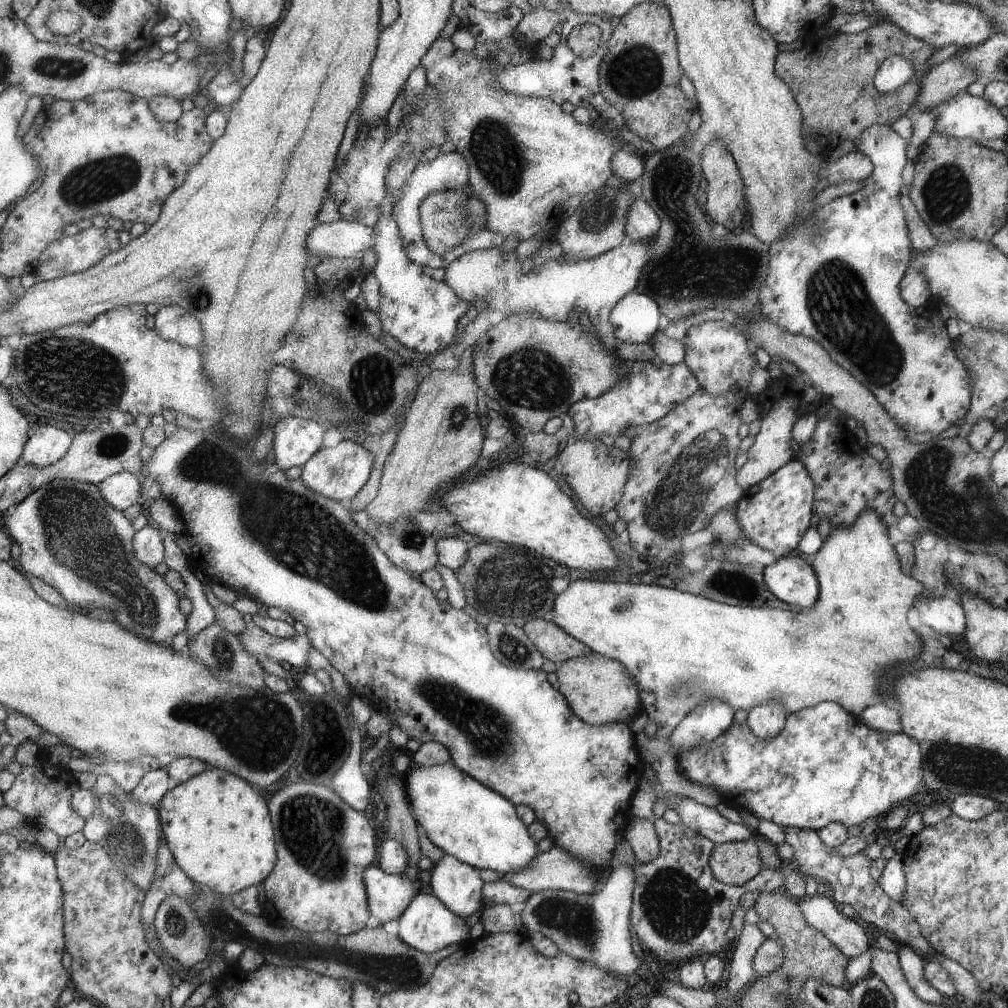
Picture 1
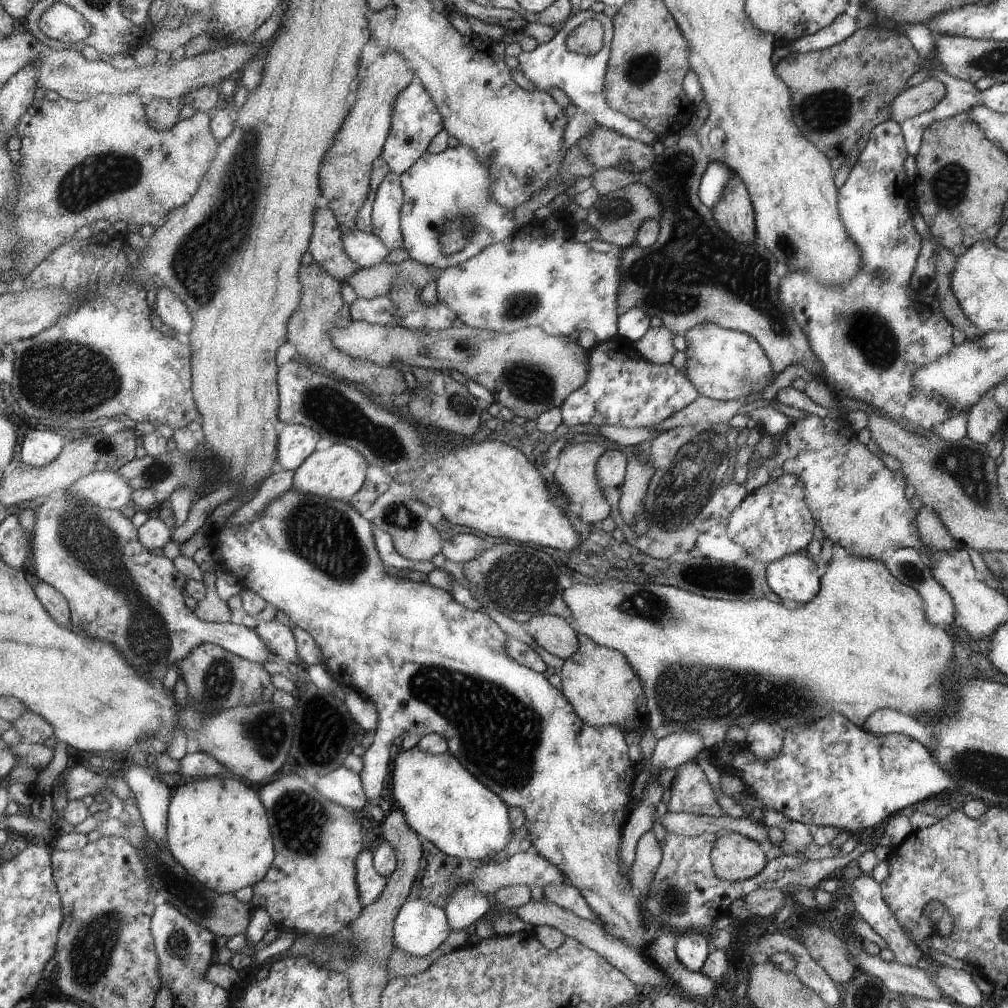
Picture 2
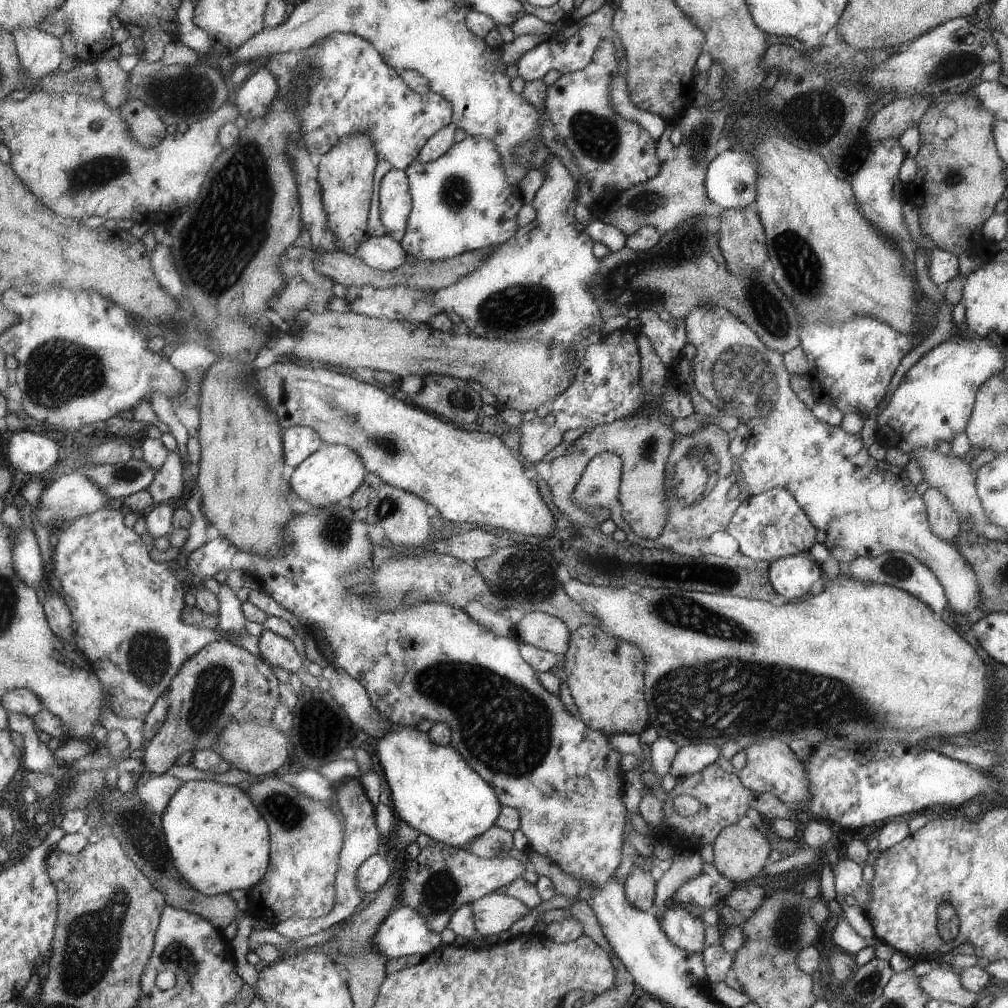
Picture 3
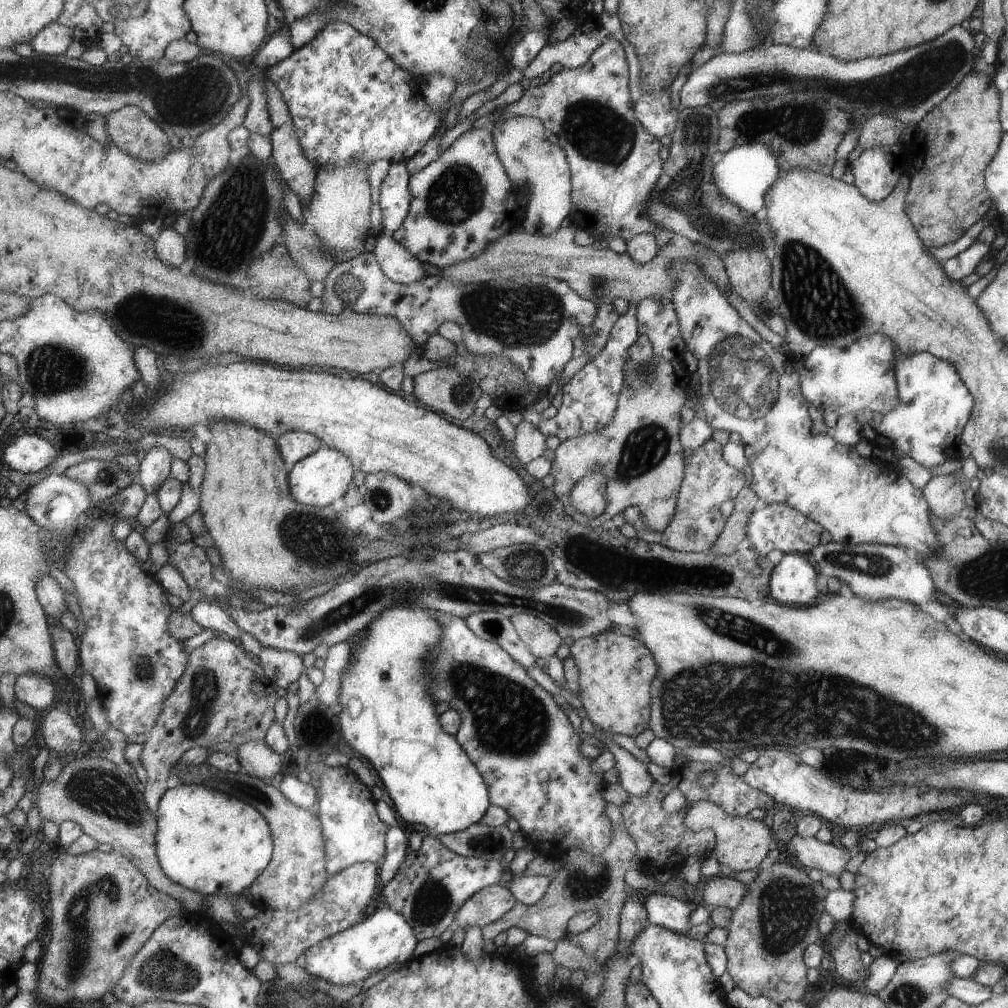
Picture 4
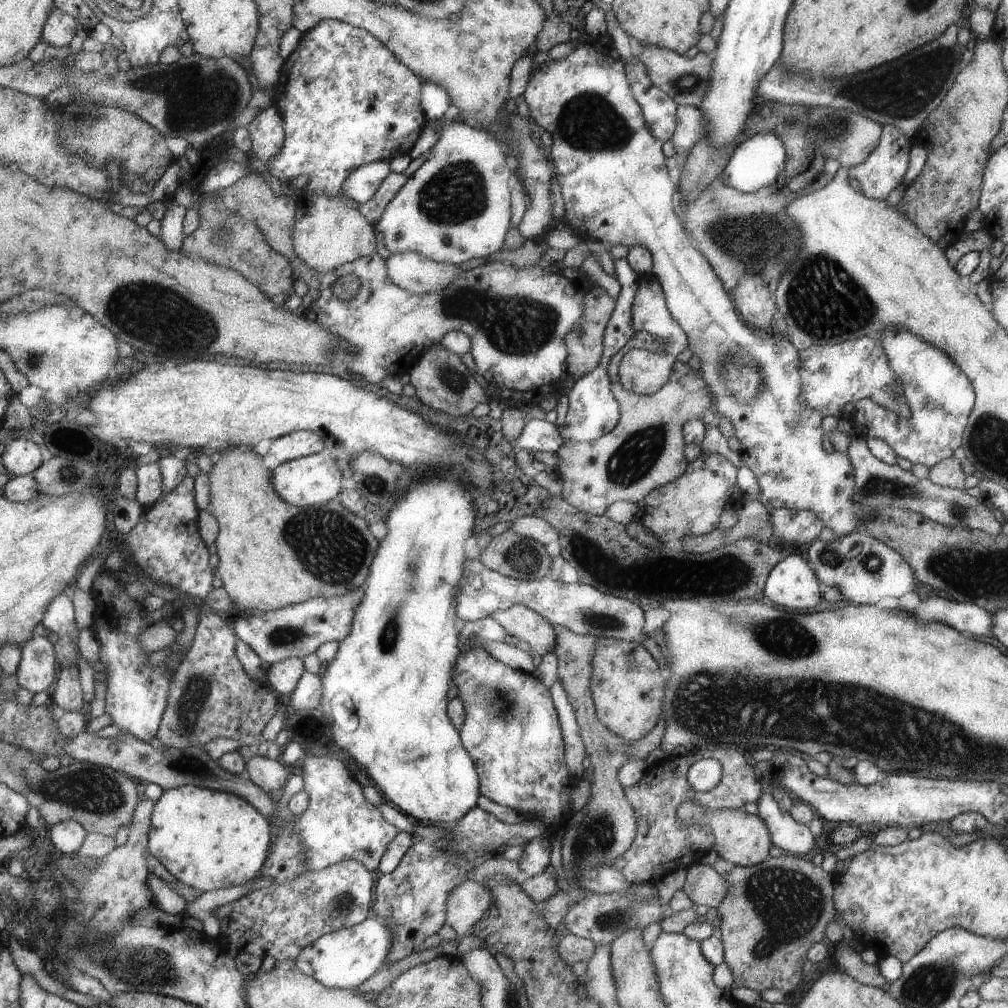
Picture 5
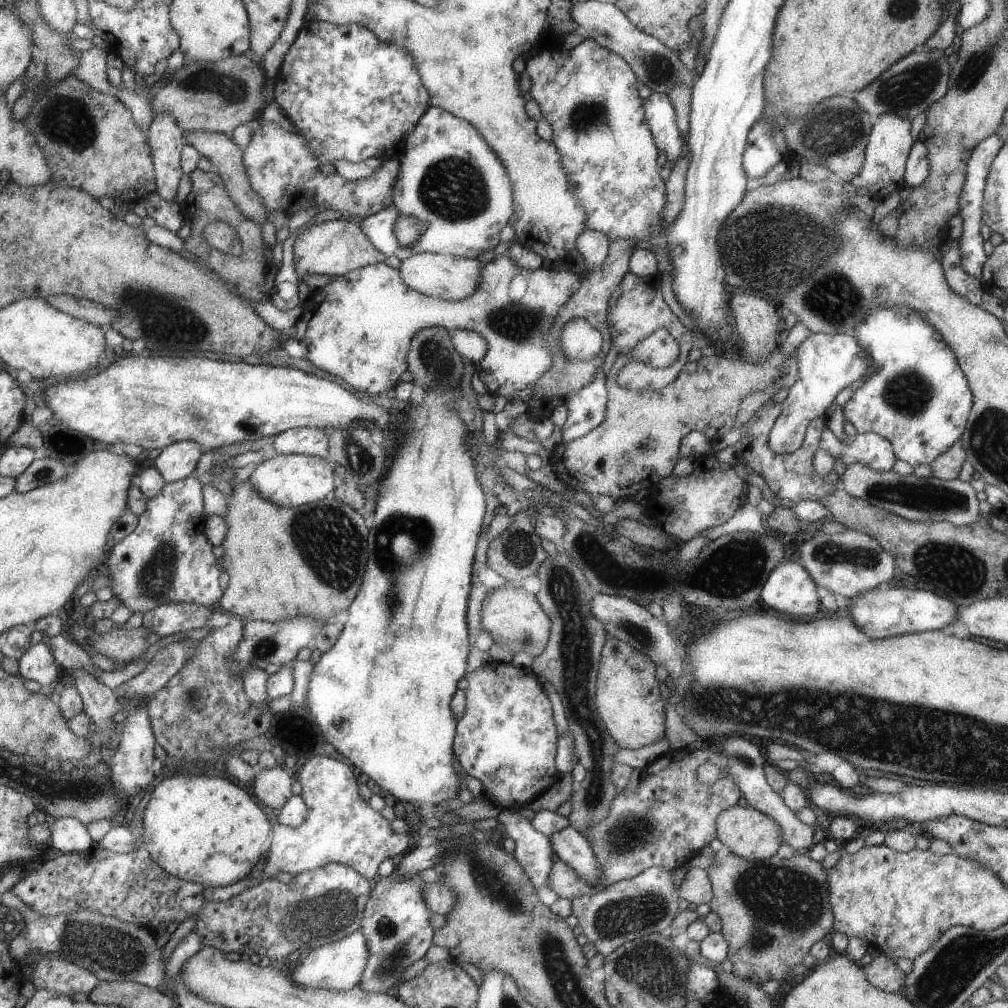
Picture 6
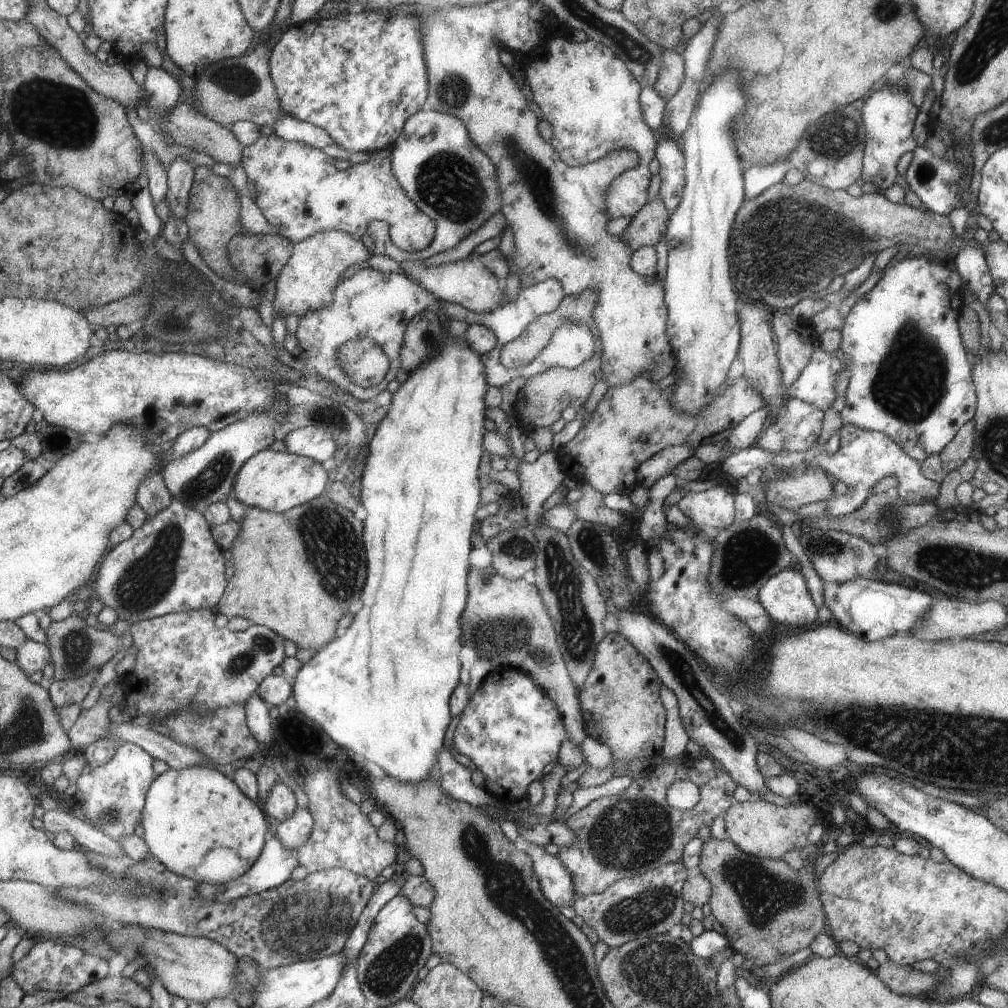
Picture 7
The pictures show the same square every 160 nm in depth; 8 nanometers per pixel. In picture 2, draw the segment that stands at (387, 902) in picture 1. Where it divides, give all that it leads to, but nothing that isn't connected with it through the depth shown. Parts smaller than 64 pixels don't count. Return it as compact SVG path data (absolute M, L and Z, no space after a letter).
M363 849L356 858L357 884L363 907L373 902L385 888L388 878L380 875L374 865L374 852Z

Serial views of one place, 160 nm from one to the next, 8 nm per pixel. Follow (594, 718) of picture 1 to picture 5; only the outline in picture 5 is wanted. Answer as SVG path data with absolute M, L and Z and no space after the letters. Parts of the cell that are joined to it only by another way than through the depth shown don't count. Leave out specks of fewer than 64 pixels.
M598 637L592 652L592 673L590 678L591 696L596 717L615 736L624 741L636 741L657 724L663 678L657 662L651 658L643 645L635 642Z

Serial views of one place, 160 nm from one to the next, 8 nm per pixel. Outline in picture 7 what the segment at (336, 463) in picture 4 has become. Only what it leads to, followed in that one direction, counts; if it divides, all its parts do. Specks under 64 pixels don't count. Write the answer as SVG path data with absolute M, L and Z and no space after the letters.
M265 449L252 456L236 478L233 496L249 507L282 513L320 496L329 483L323 464L303 455Z

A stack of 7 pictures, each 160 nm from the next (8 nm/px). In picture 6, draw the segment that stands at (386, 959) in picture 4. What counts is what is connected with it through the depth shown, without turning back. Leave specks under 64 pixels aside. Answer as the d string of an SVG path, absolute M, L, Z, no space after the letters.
M357 930L340 941L303 953L293 974L288 975L293 982L301 987L328 991L349 991L360 984L368 958L367 937L362 930Z

